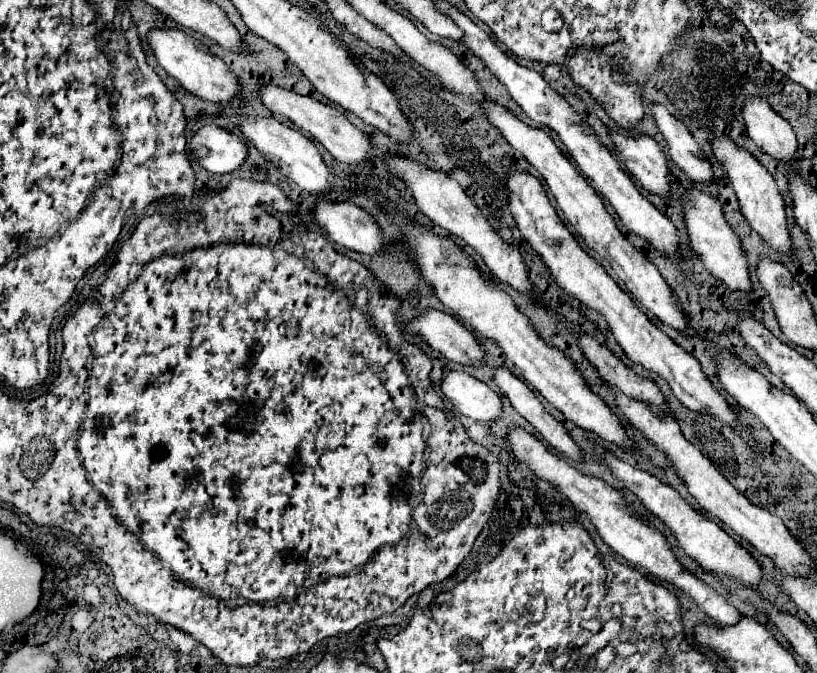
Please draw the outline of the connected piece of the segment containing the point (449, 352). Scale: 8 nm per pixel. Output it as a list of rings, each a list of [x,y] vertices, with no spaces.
[[[426,311],[408,323],[410,335],[420,335],[432,349],[440,351],[448,361],[460,365],[480,367],[484,349],[470,329],[460,325],[452,315],[444,311]]]

